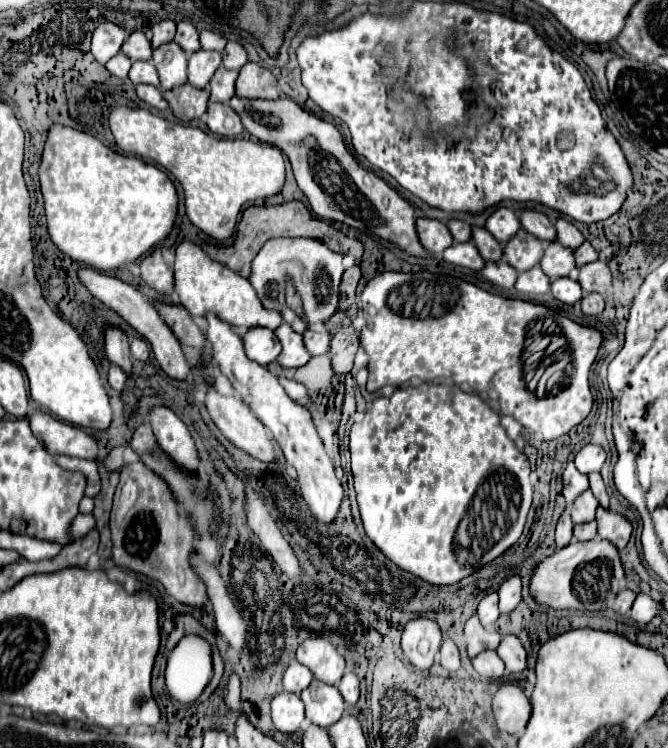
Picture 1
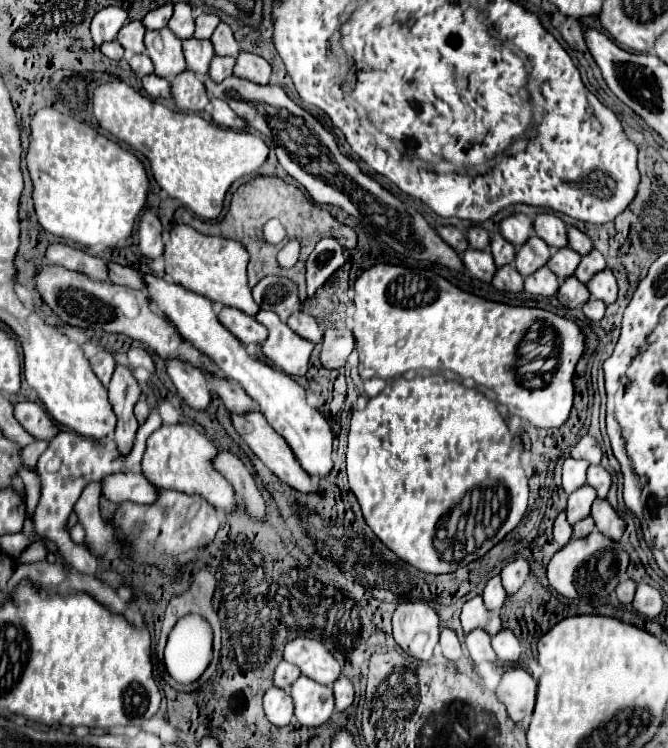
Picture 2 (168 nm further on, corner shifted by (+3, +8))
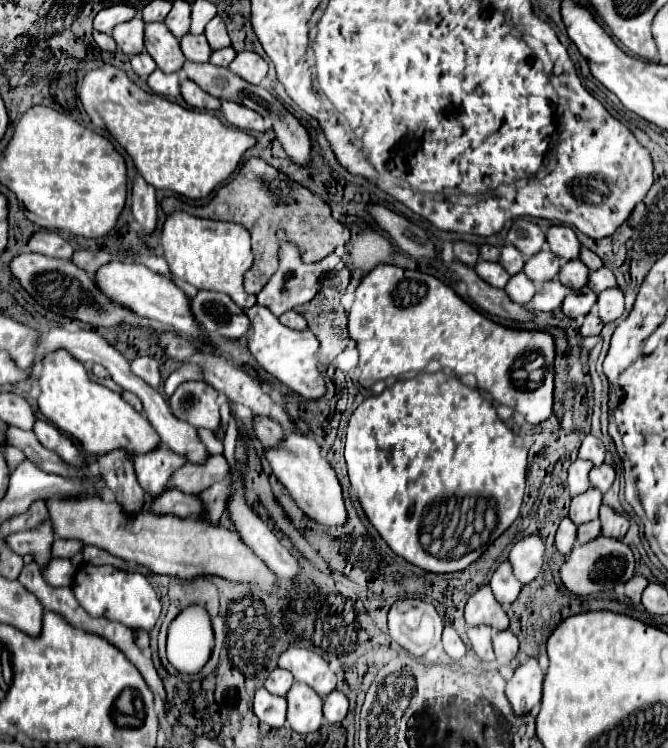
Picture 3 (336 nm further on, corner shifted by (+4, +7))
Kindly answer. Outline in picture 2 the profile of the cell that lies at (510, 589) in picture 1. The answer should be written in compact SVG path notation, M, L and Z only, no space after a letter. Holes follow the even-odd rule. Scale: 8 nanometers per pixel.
M515 559L511 563L507 563L501 571L501 579L503 579L503 585L505 585L505 591L511 595L515 591L521 589L521 585L525 583L529 575L529 563L527 559Z

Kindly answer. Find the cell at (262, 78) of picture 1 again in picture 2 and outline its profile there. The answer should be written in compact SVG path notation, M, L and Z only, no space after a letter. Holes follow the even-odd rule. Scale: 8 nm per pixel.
M239 53L233 75L241 77L241 79L249 79L259 85L267 85L269 77L271 77L271 65L255 53Z

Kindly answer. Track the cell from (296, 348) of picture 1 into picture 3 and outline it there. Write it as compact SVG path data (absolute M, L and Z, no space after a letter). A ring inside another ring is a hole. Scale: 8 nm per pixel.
M252 306L244 310L246 316L252 322L252 330L248 334L248 348L252 352L252 356L256 358L256 362L274 378L278 378L282 384L286 384L288 388L292 388L294 392L302 394L304 398L320 398L326 392L324 386L324 378L318 370L316 364L316 350L318 350L318 340L310 330L292 330L288 326L284 326L282 322L278 322L278 318L266 310L264 306Z

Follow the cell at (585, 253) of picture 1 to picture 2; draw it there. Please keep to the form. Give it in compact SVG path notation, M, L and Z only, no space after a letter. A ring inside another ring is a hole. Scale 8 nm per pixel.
M593 251L593 253L589 253L589 257L583 257L583 259L581 259L575 277L577 277L581 283L589 283L589 281L591 281L597 273L601 273L605 267L607 267L607 265L605 265L603 255L597 253L597 251Z

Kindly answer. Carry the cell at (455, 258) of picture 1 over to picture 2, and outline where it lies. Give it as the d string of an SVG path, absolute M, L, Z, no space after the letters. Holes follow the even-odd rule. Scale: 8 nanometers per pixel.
M467 249L465 255L463 255L463 263L465 263L467 271L469 271L473 277L477 277L477 279L481 279L481 281L485 281L485 283L491 283L493 275L495 275L495 271L497 271L497 267L495 267L495 263L493 263L493 255L487 253L487 251Z

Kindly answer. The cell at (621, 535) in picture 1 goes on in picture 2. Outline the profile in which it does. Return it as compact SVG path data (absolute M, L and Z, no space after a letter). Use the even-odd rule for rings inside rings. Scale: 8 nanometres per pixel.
M597 499L591 509L591 517L595 521L595 527L609 539L619 541L625 531L625 521L615 513L615 509L605 499Z

